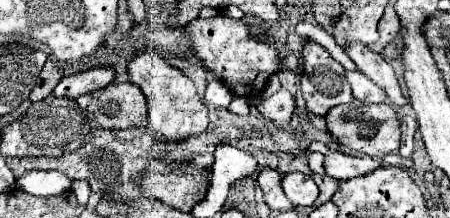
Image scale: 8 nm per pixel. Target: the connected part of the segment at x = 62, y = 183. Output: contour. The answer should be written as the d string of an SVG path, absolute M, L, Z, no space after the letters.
M28 171L16 181L16 185L30 195L56 197L68 191L72 187L72 181L60 171Z

